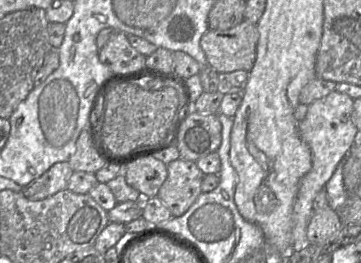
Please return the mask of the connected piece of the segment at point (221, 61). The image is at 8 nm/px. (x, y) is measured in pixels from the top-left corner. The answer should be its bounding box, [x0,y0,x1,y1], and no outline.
[200,20,259,73]

